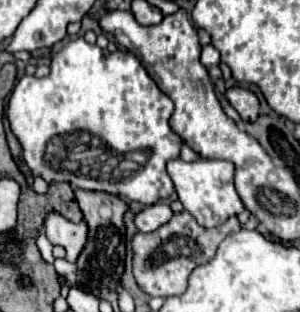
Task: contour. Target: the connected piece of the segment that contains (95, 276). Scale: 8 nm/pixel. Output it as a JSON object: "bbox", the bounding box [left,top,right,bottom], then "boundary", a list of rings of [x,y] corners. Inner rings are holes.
{"bbox":[73,189,127,291],"boundary":[[[73,189],[75,199],[85,215],[85,221],[89,225],[89,241],[83,249],[81,257],[77,259],[77,281],[87,291],[97,291],[99,285],[107,285],[109,289],[117,289],[121,283],[123,273],[123,255],[125,255],[125,227],[123,227],[123,213],[127,211],[127,205],[111,193],[105,191],[85,191],[85,189]]]}

